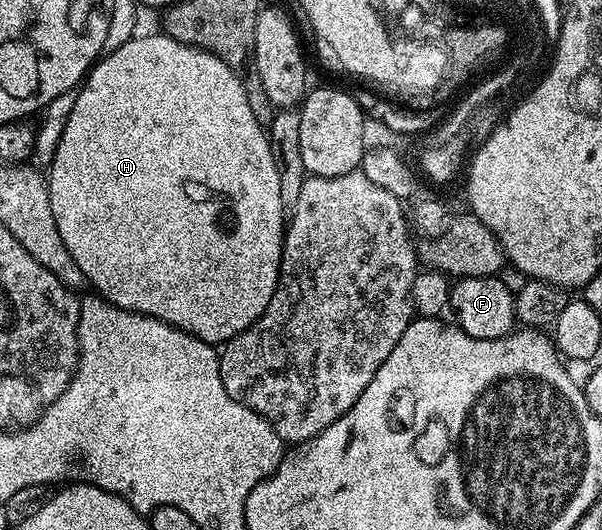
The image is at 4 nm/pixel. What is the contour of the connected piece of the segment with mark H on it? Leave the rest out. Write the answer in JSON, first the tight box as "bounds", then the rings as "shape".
{"bounds":[48,34,288,346],"shape":[[[165,34],[157,35],[135,35],[122,48],[106,52],[77,89],[76,104],[56,146],[54,160],[48,165],[52,214],[56,218],[56,230],[60,230],[64,246],[68,246],[68,254],[76,258],[76,266],[80,266],[92,288],[94,284],[93,291],[97,295],[118,308],[140,312],[142,316],[153,315],[206,344],[221,346],[252,326],[252,322],[264,314],[268,302],[272,302],[278,275],[282,272],[282,241],[288,227],[288,212],[280,198],[280,174],[270,153],[267,129],[256,122],[256,114],[252,114],[252,106],[248,106],[242,76],[220,57],[205,52],[203,48],[181,44]]]}

